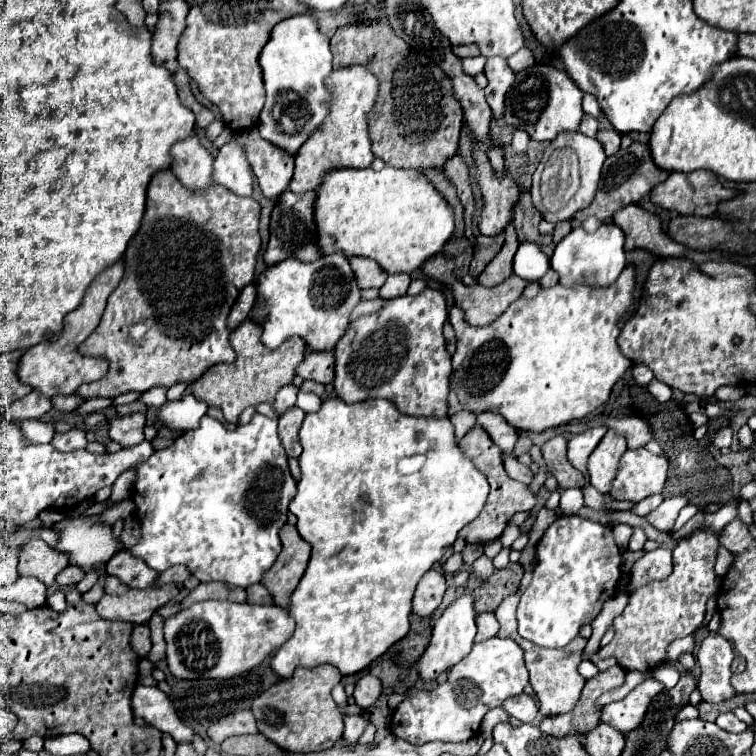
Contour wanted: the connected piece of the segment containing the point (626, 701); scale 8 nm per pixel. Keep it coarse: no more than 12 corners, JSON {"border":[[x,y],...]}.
{"border":[[648,677],[624,699],[602,709],[622,733],[636,729],[652,697],[664,689]]}

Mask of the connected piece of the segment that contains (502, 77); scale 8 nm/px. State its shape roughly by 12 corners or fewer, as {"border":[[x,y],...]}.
{"border":[[506,57],[484,69],[488,105],[502,119],[504,95],[514,83]]}

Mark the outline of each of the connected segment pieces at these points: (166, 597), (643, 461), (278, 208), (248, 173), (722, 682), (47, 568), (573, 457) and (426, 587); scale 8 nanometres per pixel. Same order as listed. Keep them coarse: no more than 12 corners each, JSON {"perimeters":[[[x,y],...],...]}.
{"perimeters":[[[174,583],[104,595],[102,619],[148,623],[174,599]],[[628,449],[610,495],[642,501],[666,483],[668,457]],[[284,191],[272,211],[268,267],[324,253],[316,193]],[[230,135],[214,161],[214,181],[252,195],[246,151]],[[710,633],[698,649],[698,691],[704,701],[734,697],[734,651]],[[30,537],[20,547],[20,575],[52,585],[70,557]],[[594,427],[568,441],[568,461],[586,473],[586,461],[606,435]],[[430,569],[420,579],[412,611],[430,617],[446,591],[444,573]]]}

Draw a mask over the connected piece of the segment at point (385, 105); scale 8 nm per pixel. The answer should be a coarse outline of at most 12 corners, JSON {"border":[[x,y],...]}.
{"border":[[386,23],[344,25],[334,69],[380,81],[368,117],[390,167],[442,167],[464,111],[450,77]]}

